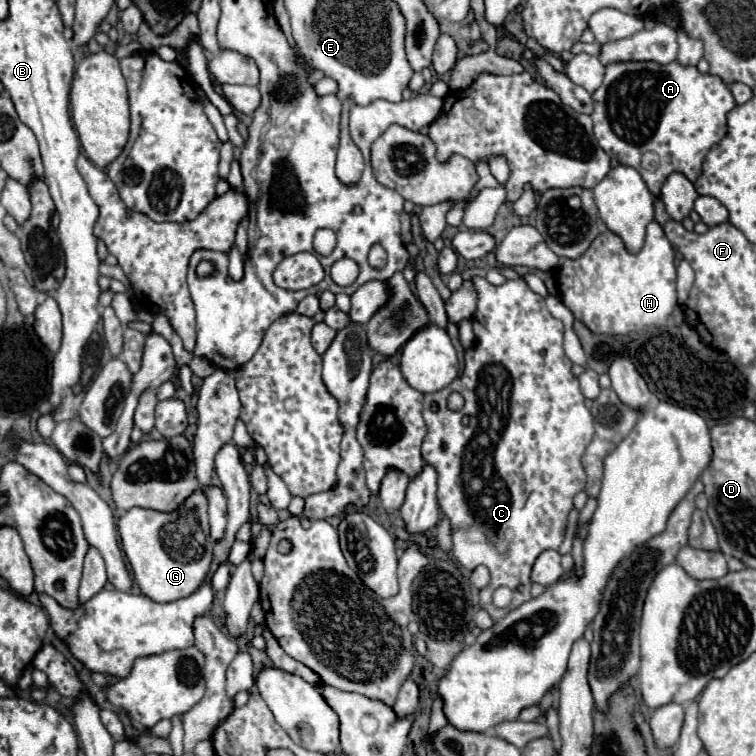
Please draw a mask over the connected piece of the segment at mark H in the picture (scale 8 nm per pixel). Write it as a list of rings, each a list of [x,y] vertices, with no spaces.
[[[656,221],[648,225],[646,243],[636,255],[626,251],[618,235],[604,231],[584,257],[576,261],[564,259],[562,267],[556,271],[556,285],[562,303],[592,333],[630,335],[664,327],[676,307],[674,249]]]

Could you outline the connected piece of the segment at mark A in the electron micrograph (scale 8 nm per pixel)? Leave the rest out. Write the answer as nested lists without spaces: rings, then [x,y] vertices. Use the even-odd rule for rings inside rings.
[[[622,61],[622,63],[610,63],[606,65],[606,77],[602,85],[592,93],[594,97],[594,133],[600,143],[600,147],[614,159],[620,161],[620,165],[628,165],[638,169],[642,165],[644,153],[656,153],[660,157],[660,173],[658,169],[638,169],[648,189],[658,199],[662,183],[668,179],[670,173],[684,173],[690,181],[696,181],[702,173],[702,163],[706,153],[716,147],[728,131],[726,115],[736,107],[736,101],[732,97],[730,87],[712,73],[700,73],[692,65],[680,65],[678,61],[672,61],[668,65],[660,65],[654,61]]]

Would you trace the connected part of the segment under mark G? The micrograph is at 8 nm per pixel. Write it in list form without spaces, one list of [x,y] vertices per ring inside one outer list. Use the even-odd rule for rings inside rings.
[[[196,489],[180,509],[170,513],[132,507],[118,519],[118,531],[134,579],[140,591],[150,599],[168,603],[188,597],[210,577],[214,541],[208,529],[208,499],[202,489]]]

